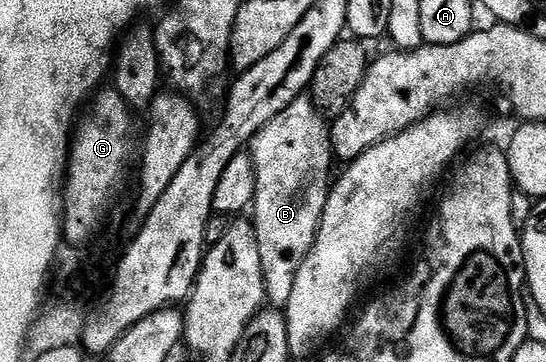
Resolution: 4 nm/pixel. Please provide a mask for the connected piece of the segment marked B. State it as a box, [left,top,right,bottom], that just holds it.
[249,98,333,309]

